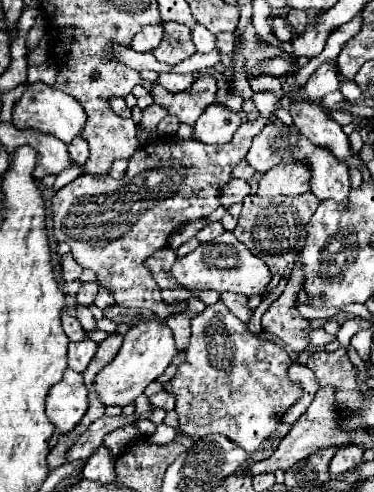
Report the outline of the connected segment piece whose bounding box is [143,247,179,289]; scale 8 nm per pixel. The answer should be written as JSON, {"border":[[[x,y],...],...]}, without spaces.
{"border":[[[165,247],[165,249],[155,251],[143,265],[151,271],[151,275],[153,275],[153,279],[157,281],[159,289],[177,289],[179,285],[175,285],[175,281],[173,281],[171,275],[169,275],[169,269],[171,269],[171,265],[173,265],[175,261],[177,261],[175,251],[169,249],[169,247]]]}

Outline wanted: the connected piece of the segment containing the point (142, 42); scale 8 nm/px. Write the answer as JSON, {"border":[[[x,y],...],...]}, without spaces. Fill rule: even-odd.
{"border":[[[163,23],[147,25],[133,37],[133,49],[135,51],[153,51],[163,37]]]}

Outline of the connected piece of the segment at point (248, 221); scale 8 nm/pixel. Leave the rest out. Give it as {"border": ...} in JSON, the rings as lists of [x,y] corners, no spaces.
{"border":[[[313,193],[299,195],[295,199],[291,197],[259,197],[259,195],[247,195],[243,199],[243,211],[235,227],[235,237],[247,245],[247,249],[263,259],[271,273],[277,273],[281,277],[291,275],[293,263],[297,253],[303,249],[303,243],[307,239],[307,223],[311,215],[315,213],[319,205],[319,199],[315,199]]]}

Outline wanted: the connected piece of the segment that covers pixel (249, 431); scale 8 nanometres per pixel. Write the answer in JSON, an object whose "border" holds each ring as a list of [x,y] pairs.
{"border":[[[217,301],[191,319],[191,341],[185,349],[185,359],[177,367],[175,377],[165,385],[165,391],[175,395],[179,429],[185,435],[191,439],[203,439],[211,433],[221,433],[247,453],[253,453],[277,431],[283,413],[303,395],[303,389],[289,379],[289,367],[291,357],[285,349],[271,341],[257,339],[257,335],[253,335],[243,321],[239,321],[221,301]]]}

